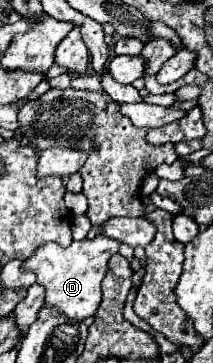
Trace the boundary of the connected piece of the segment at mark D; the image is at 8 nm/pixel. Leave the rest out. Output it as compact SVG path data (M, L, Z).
M96 236L94 240L80 240L80 242L72 242L72 246L60 246L60 244L46 244L40 246L32 258L28 258L22 268L26 272L34 272L36 274L36 282L40 286L44 286L46 290L46 298L44 298L44 308L60 308L62 314L66 314L66 318L82 322L88 316L94 316L100 300L102 300L102 292L100 292L100 284L104 280L106 274L106 264L110 260L112 254L118 252L118 242L108 238L108 236Z

